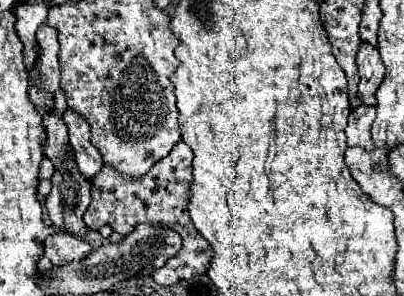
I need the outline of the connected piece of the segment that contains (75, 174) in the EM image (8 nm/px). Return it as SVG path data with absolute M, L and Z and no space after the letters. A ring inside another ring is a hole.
M70 146L70 158L66 166L56 166L52 176L52 192L46 196L46 210L52 226L62 234L84 238L90 228L84 222L84 214L90 206L90 184L80 174Z

